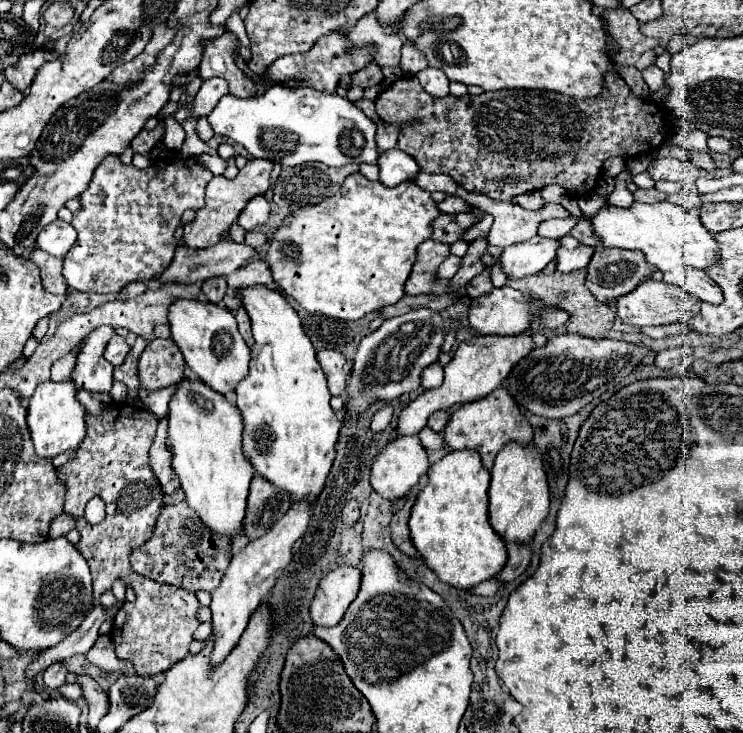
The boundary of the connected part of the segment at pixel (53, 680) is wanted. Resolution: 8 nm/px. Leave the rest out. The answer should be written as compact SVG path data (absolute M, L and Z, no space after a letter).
M58 662L58 664L52 664L44 674L42 674L42 680L44 680L44 686L46 688L60 688L64 682L66 682L66 664L64 662Z

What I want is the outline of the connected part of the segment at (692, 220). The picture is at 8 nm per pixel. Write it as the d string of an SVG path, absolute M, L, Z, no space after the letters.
M634 202L632 208L628 210L616 206L604 206L592 218L592 228L596 236L604 240L602 246L642 250L646 262L662 272L674 270L678 266L692 266L698 270L706 270L714 266L720 256L718 242L702 226L700 216L696 212L688 212L682 206L670 202L658 202L658 204Z

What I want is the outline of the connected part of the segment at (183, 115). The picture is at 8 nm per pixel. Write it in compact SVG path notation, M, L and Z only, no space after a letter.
M208 78L202 82L198 94L194 96L192 100L192 108L186 108L186 106L180 106L178 112L174 114L176 122L184 122L186 118L194 116L194 118L202 118L202 116L208 116L212 112L212 108L216 106L216 102L228 94L228 86L224 84L224 80L220 78Z

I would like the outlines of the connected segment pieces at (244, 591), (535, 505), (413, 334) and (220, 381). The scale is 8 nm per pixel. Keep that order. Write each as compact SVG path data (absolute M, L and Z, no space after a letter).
M296 502L290 508L290 512L268 530L268 534L264 534L258 540L252 540L242 552L234 554L228 570L222 576L220 586L212 590L212 602L210 602L212 636L214 636L214 650L210 654L212 668L222 664L228 652L232 652L232 648L238 644L242 632L250 622L250 616L258 610L258 606L274 588L276 578L284 572L284 568L292 560L292 544L304 536L310 516L312 516L312 504Z
M506 444L500 456L496 456L496 464L490 474L492 474L490 488L488 488L490 526L506 544L530 542L534 532L548 516L548 506L550 506L548 480L542 468L540 454L536 452L536 448L532 448L532 444L524 448L520 448L520 444Z
M412 310L408 314L386 320L378 330L364 336L360 342L352 374L348 378L348 410L364 412L372 402L392 402L402 394L420 388L420 372L438 360L440 344L444 340L446 320L432 310Z
M176 300L170 308L170 330L172 340L182 350L186 366L214 392L228 394L240 380L248 376L250 348L236 328L234 314L222 306L198 302L198 300Z

